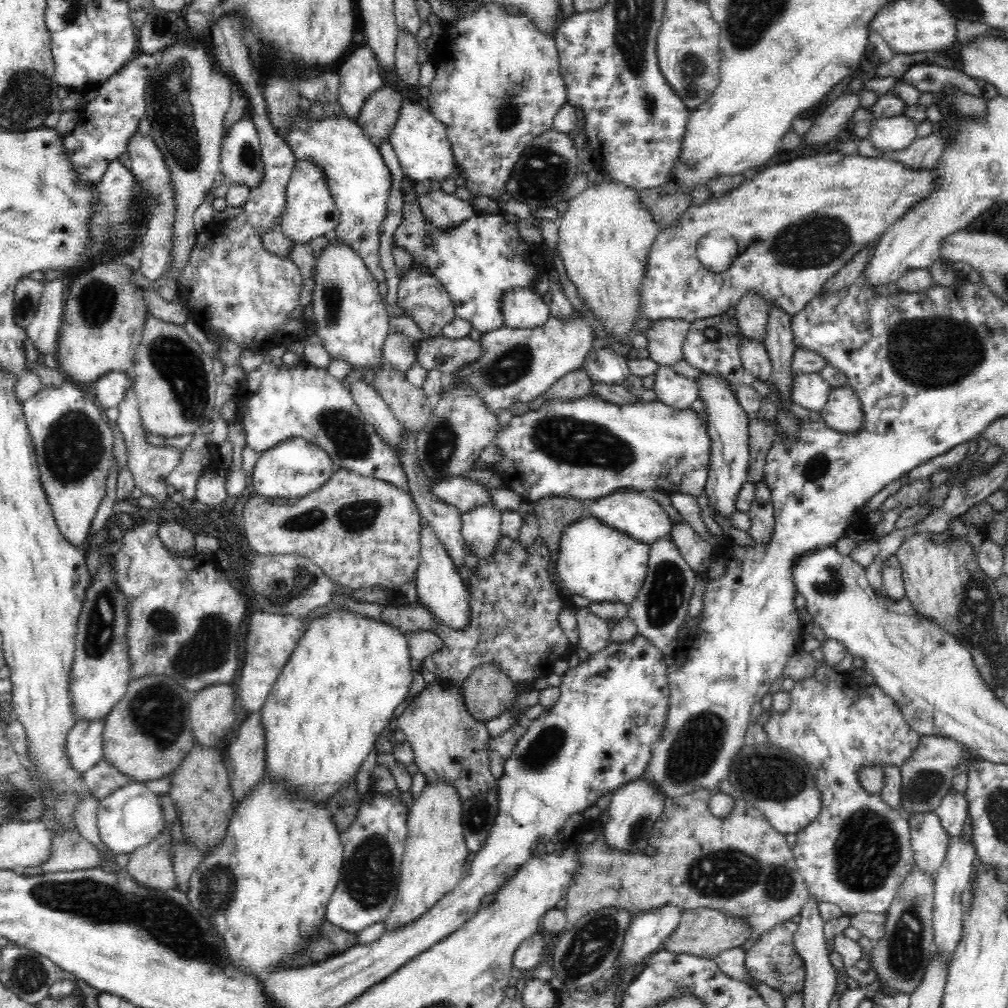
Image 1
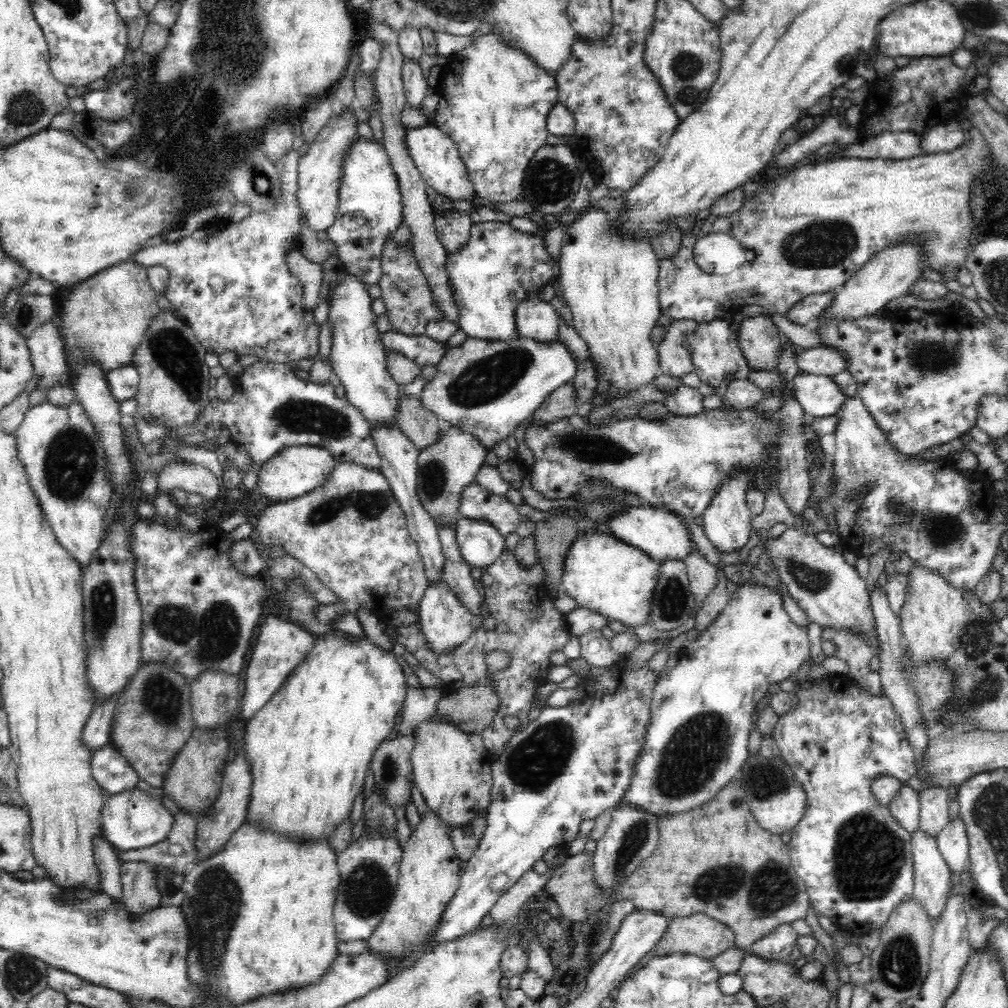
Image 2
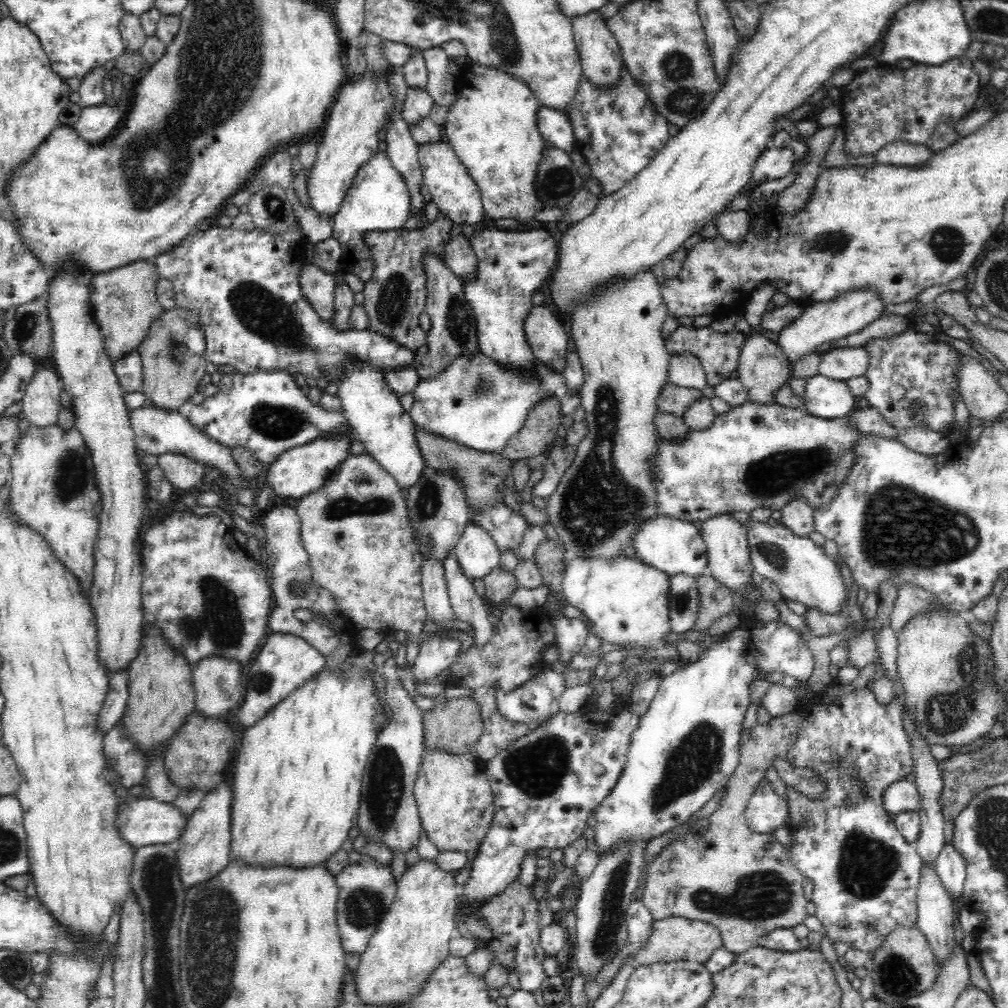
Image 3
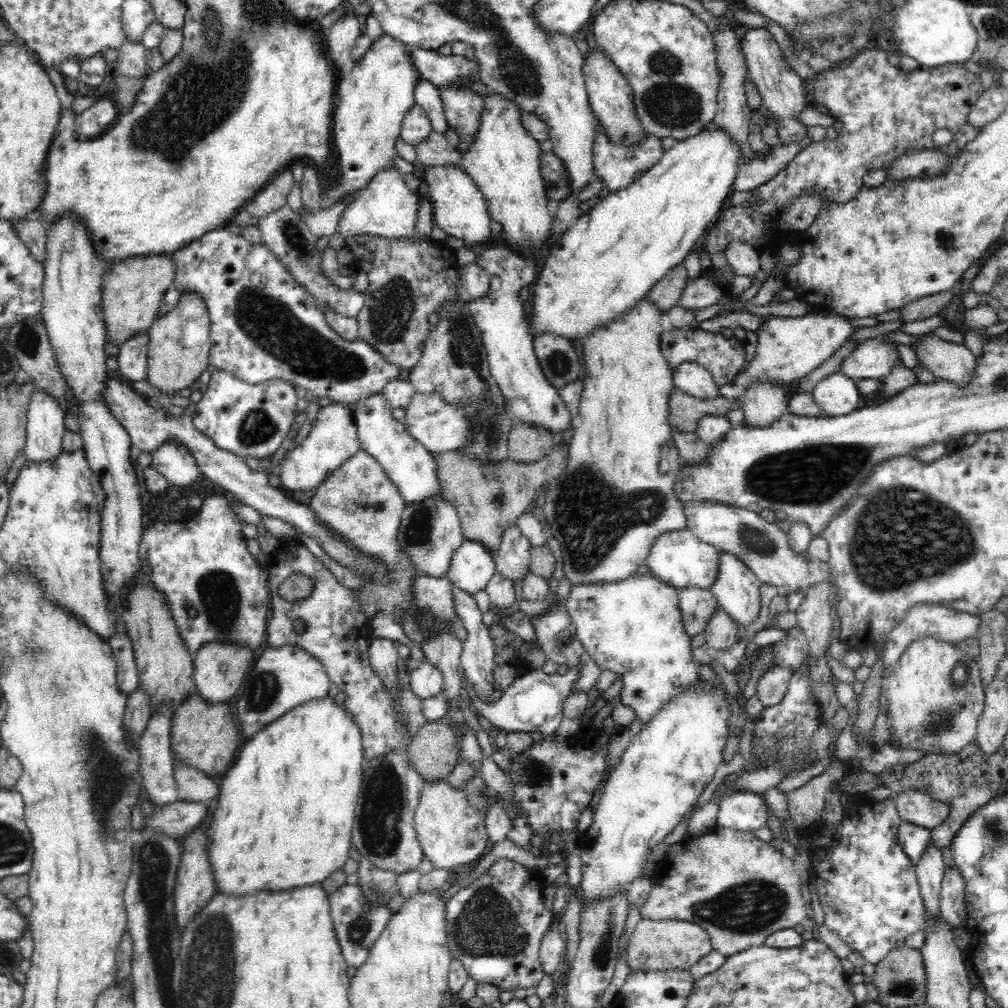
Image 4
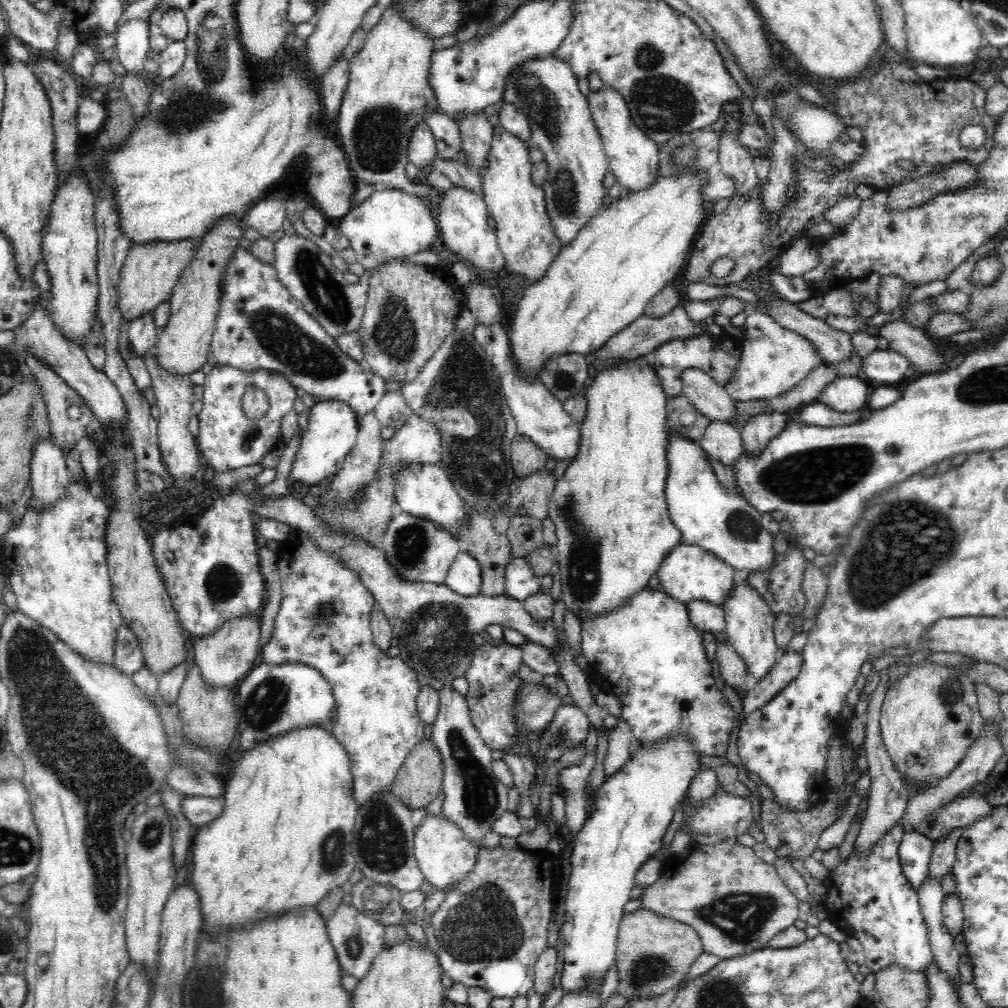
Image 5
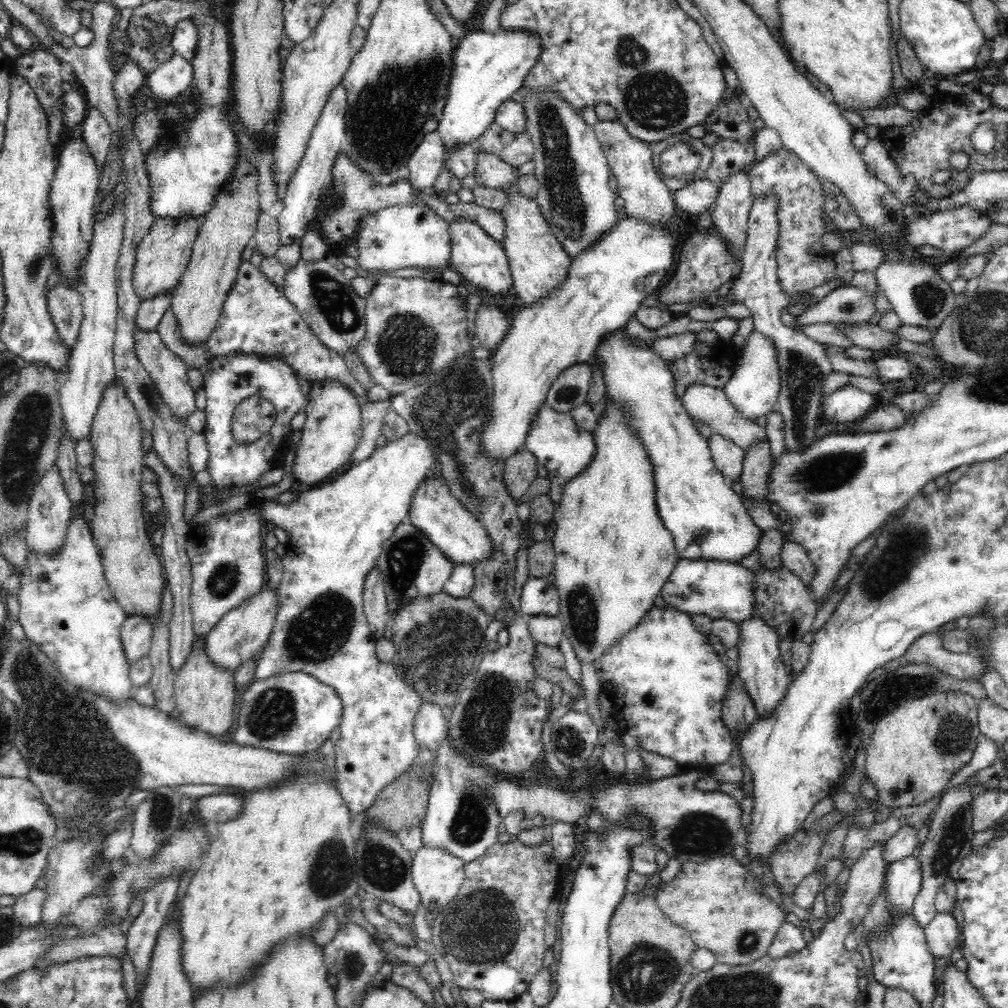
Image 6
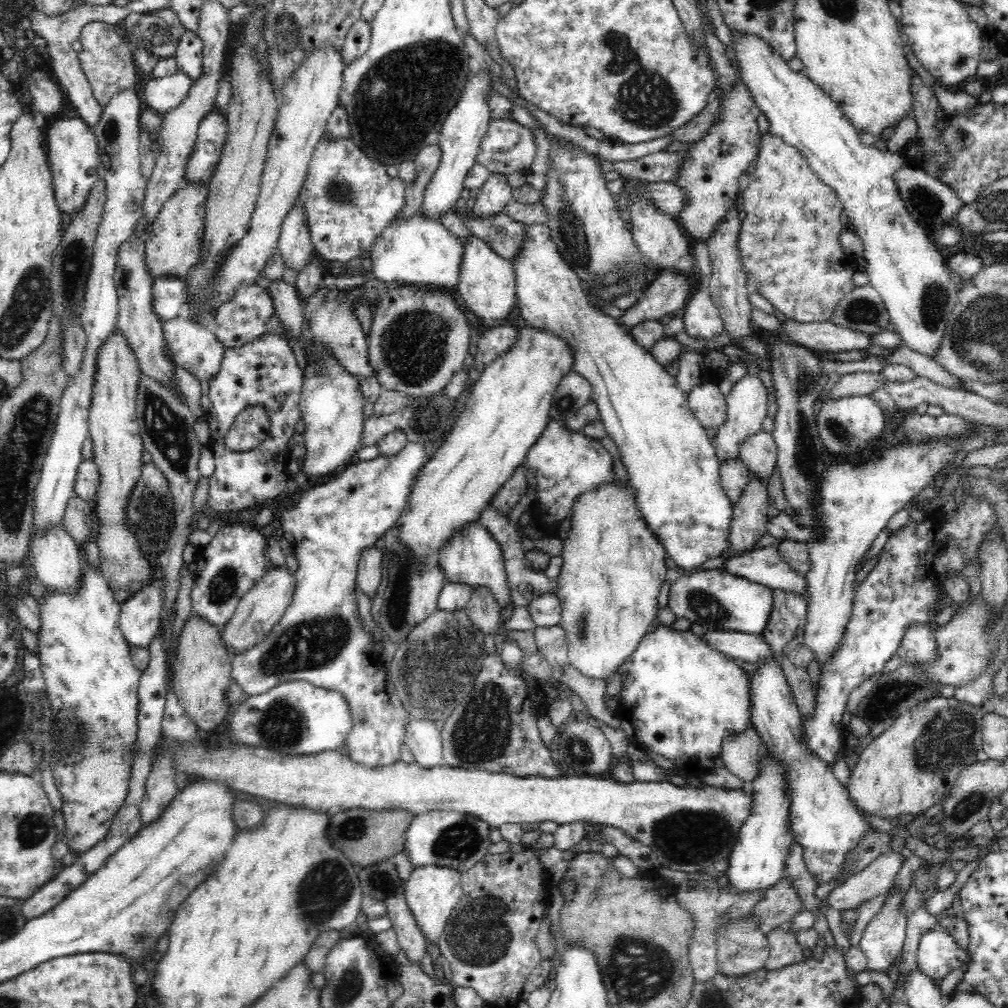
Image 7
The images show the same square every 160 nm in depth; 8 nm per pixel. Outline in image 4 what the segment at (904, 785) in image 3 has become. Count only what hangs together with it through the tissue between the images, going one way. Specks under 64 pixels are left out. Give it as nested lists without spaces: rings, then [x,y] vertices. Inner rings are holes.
[[[918,791],[898,794],[896,809],[902,823],[912,823],[930,832],[950,816],[950,805],[934,801],[932,797]]]

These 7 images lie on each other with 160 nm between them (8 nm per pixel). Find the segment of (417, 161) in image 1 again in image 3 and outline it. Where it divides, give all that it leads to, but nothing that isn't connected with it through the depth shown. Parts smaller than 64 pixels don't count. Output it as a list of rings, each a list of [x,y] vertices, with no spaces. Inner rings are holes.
[[[442,140],[419,146],[418,160],[422,167],[423,185],[432,195],[431,202],[438,206],[443,218],[450,220],[453,225],[464,226],[468,224],[476,229],[480,229],[489,223],[483,208],[482,196],[476,187],[476,183],[454,153],[450,143]]]

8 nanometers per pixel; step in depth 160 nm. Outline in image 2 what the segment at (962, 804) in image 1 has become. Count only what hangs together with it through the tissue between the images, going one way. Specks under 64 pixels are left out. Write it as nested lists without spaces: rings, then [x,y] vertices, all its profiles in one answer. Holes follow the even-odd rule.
[[[962,820],[948,822],[935,838],[940,857],[948,865],[951,876],[962,876],[968,868],[969,844]]]

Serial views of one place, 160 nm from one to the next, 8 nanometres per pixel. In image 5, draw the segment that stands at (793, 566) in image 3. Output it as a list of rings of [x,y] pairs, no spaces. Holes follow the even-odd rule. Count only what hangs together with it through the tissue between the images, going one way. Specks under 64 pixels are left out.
[[[666,426],[666,465],[665,500],[672,525],[680,531],[681,542],[684,545],[696,545],[707,553],[712,553],[717,559],[730,565],[739,574],[753,570],[766,570],[772,566],[774,551],[772,551],[772,535],[761,522],[759,513],[744,497],[732,494],[716,479],[714,469],[710,466],[707,453],[699,441],[692,440],[681,434],[673,433]]]

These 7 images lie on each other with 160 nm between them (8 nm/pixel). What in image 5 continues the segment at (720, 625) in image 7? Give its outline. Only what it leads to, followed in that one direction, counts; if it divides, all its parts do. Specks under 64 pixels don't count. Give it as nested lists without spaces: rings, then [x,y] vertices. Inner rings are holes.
[[[679,543],[659,566],[657,576],[661,590],[686,606],[690,601],[708,601],[723,608],[723,604],[733,593],[739,573],[712,553],[707,553],[696,545]]]

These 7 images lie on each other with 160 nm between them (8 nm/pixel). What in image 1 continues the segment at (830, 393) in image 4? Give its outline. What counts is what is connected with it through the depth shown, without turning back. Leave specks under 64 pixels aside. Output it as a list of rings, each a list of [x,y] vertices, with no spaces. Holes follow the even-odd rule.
[[[817,372],[798,374],[791,383],[793,402],[802,408],[806,408],[806,410],[818,412],[821,412],[828,402],[832,389],[821,373]]]

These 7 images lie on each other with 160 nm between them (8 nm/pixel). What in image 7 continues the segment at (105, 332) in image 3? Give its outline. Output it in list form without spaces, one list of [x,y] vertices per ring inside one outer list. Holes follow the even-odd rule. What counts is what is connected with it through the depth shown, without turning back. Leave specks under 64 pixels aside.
[[[185,180],[183,186],[175,191],[175,194],[164,204],[154,226],[152,235],[146,241],[146,267],[150,268],[150,275],[157,279],[160,277],[185,277],[188,270],[200,262],[202,240],[206,226],[206,200],[208,200],[209,188],[205,182],[190,182]]]

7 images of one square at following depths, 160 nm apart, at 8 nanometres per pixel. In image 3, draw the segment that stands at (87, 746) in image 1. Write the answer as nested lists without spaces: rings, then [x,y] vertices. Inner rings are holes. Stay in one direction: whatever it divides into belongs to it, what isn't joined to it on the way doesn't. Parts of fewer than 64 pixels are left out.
[[[128,669],[116,671],[110,675],[106,702],[102,706],[97,722],[97,727],[102,733],[108,733],[114,724],[123,718],[130,700],[128,684],[130,684]]]

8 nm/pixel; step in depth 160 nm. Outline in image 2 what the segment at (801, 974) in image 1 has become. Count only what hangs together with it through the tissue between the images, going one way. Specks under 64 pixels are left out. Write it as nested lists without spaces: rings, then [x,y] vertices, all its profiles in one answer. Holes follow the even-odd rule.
[[[790,924],[777,926],[770,934],[757,940],[751,951],[764,959],[794,962],[802,955],[797,943],[798,935]]]

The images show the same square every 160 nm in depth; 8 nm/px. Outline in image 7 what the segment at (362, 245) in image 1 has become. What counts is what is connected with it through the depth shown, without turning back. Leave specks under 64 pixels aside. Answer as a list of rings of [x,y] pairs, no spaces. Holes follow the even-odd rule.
[[[420,213],[408,222],[390,224],[372,245],[373,273],[392,285],[414,285],[432,290],[456,292],[461,277],[464,242],[441,222],[433,222]]]

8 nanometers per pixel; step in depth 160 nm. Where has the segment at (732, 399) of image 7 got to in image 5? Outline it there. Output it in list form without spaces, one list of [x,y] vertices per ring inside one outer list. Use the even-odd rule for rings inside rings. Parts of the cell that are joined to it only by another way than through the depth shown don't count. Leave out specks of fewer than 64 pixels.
[[[746,303],[745,312],[747,320],[742,329],[744,337],[738,366],[724,386],[735,402],[776,398],[798,384],[814,368],[822,365],[820,353],[806,338],[780,327],[770,315],[756,311],[756,305]]]

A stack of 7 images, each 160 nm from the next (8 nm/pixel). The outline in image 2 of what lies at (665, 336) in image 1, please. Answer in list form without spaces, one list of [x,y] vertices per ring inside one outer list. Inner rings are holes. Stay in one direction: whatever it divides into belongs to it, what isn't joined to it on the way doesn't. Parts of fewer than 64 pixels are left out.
[[[682,320],[676,321],[672,326],[668,326],[668,332],[666,332],[666,337],[664,341],[657,345],[659,352],[659,368],[660,374],[668,375],[670,377],[676,377],[682,379],[684,376],[690,372],[695,372],[695,366],[692,362],[692,357],[683,345],[683,337],[690,332],[696,331],[698,328],[698,323],[695,320]]]

